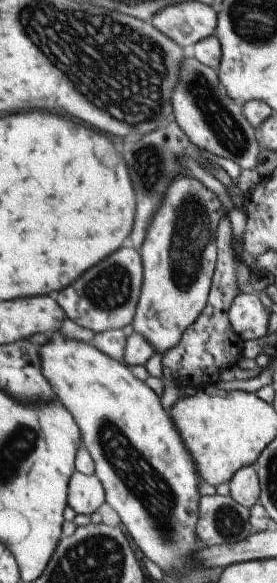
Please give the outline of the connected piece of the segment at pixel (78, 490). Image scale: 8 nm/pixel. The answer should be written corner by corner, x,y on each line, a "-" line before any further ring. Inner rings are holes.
74,471
69,476
66,504
75,514
91,515
104,502
103,488
94,475
85,476

